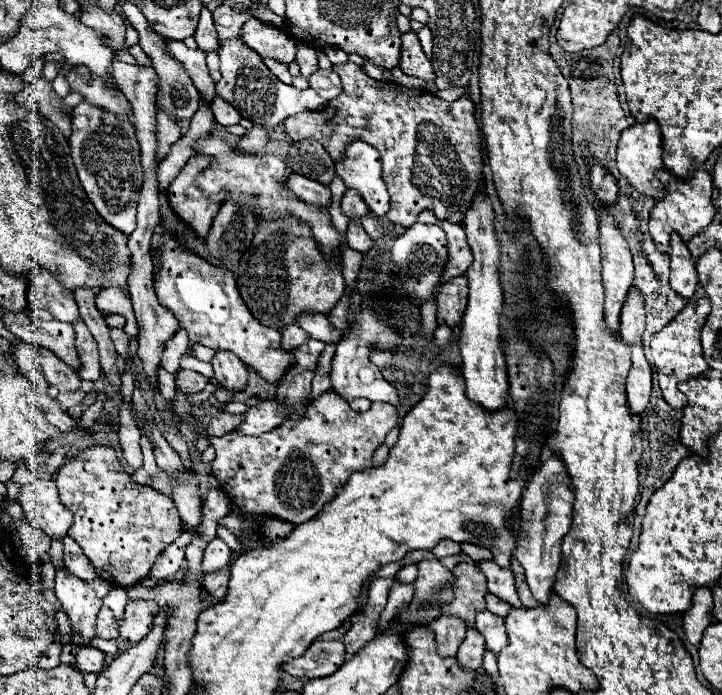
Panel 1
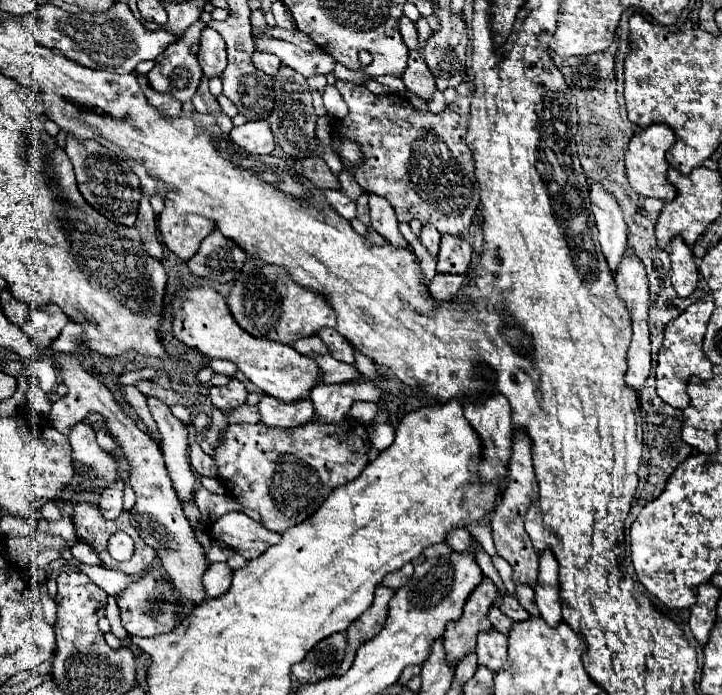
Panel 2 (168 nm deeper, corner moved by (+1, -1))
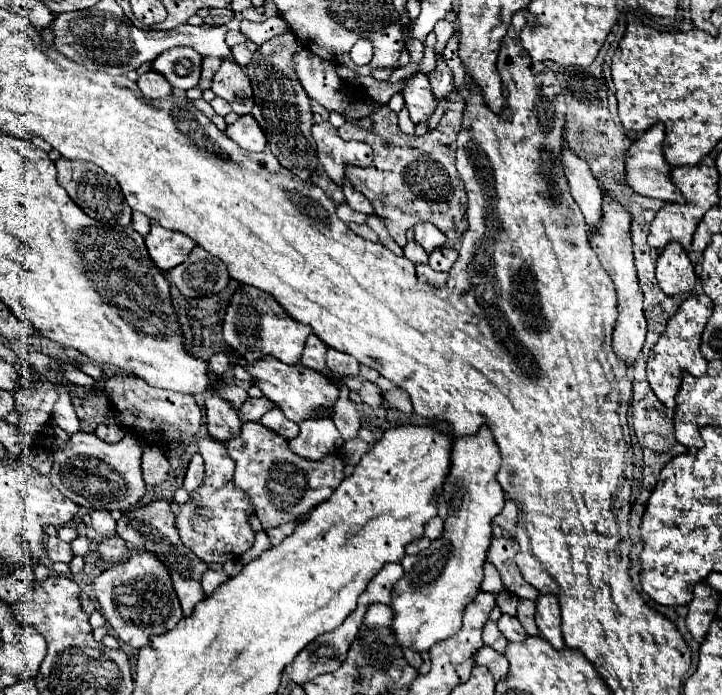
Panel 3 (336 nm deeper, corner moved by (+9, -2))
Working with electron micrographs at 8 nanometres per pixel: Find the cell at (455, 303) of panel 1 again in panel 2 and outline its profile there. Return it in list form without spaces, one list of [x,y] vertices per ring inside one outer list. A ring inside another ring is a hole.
[[[437,273],[431,281],[429,281],[429,293],[437,299],[437,301],[447,301],[451,299],[461,285],[465,283],[465,275],[451,275],[451,273]]]

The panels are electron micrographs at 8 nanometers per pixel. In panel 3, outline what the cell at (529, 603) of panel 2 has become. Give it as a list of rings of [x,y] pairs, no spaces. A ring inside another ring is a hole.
[[[521,598],[519,604],[517,604],[517,618],[519,622],[523,624],[523,628],[527,630],[527,634],[531,636],[537,636],[539,634],[539,628],[535,626],[535,602],[533,600],[527,600],[527,598]]]

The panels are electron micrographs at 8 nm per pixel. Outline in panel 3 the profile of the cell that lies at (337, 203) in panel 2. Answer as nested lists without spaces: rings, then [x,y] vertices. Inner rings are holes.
[[[337,204],[337,214],[339,214],[339,218],[345,222],[345,224],[349,224],[349,222],[357,222],[357,224],[363,224],[365,222],[365,214],[361,214],[361,212],[355,212],[349,204]]]

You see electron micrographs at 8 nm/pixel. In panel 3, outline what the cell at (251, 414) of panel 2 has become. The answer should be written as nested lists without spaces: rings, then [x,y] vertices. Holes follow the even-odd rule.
[[[261,396],[261,398],[257,398],[257,400],[253,400],[253,398],[249,398],[249,400],[245,400],[243,402],[243,406],[239,408],[239,416],[241,416],[241,420],[243,422],[247,422],[247,420],[259,420],[267,410],[271,410],[271,408],[275,408],[275,404],[269,400],[269,398],[265,398],[265,396]]]

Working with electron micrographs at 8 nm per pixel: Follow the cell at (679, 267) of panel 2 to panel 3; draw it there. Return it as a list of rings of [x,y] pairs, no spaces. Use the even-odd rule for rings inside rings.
[[[677,242],[665,246],[657,260],[657,282],[669,296],[691,292],[695,286],[695,270],[687,252]]]

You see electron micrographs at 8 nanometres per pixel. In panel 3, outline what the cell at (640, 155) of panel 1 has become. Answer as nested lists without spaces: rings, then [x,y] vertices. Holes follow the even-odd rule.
[[[655,124],[649,130],[645,130],[643,136],[631,144],[631,148],[625,154],[625,180],[641,196],[681,204],[681,202],[685,202],[685,198],[681,196],[681,192],[677,190],[677,186],[669,178],[671,168],[663,158],[663,138],[665,138],[665,128],[661,124]]]

